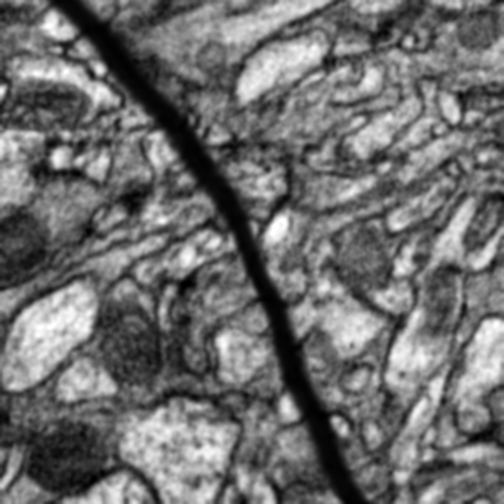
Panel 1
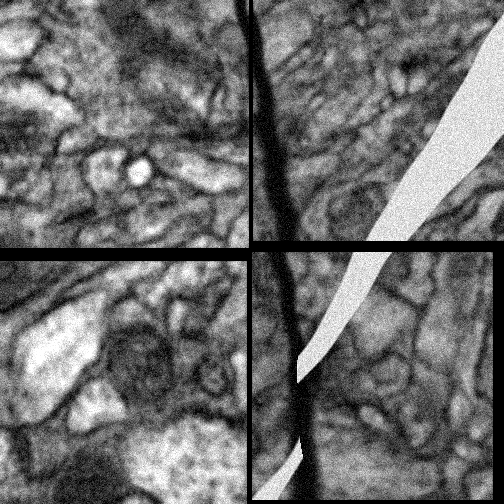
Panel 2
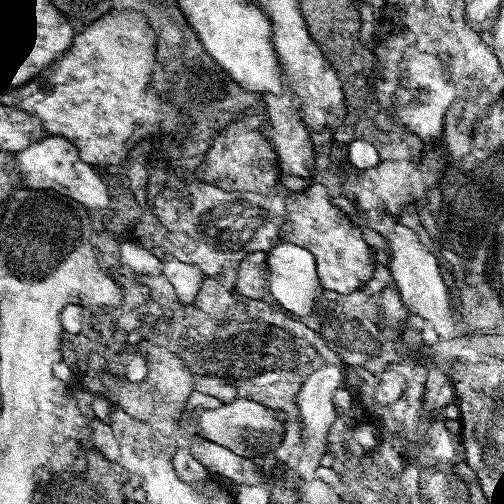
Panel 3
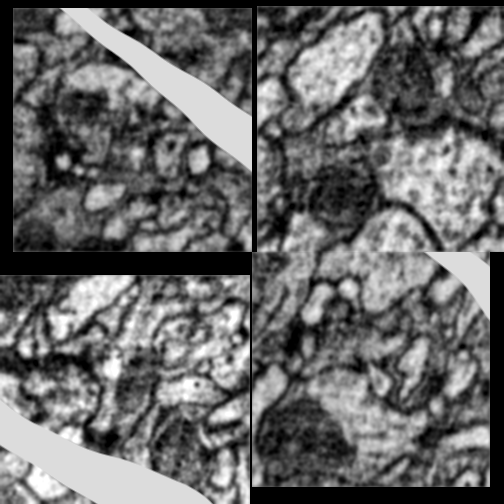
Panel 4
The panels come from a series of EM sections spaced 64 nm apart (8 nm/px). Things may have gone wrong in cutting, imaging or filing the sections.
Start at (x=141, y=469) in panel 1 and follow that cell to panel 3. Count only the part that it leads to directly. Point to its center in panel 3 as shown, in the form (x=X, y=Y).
(x=107, y=94)

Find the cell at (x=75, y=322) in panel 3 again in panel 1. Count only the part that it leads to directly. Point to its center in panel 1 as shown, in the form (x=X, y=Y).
(x=338, y=423)

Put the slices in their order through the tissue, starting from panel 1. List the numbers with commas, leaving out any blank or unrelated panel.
1, 2, 4, 3

